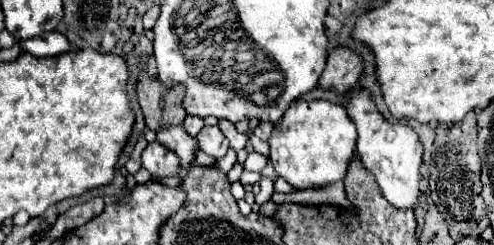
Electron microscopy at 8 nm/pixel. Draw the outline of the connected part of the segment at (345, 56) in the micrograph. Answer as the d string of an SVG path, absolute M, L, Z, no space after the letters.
M334 47L328 55L328 63L324 69L324 75L320 77L320 87L336 87L338 91L348 91L358 83L358 77L362 73L364 59L360 53L348 47Z

